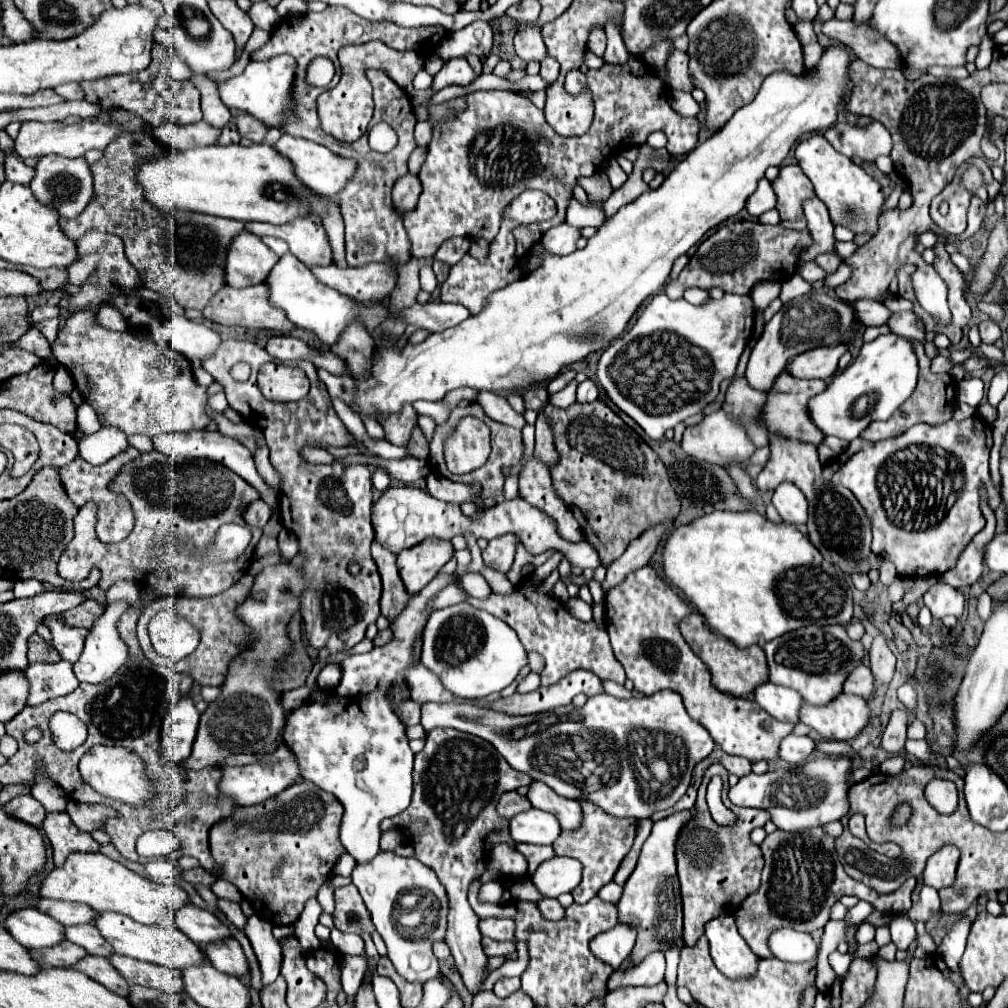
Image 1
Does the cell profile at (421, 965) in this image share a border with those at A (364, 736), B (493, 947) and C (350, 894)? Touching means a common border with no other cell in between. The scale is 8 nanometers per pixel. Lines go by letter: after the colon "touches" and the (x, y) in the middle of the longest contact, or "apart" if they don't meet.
A: touches (369, 861)
B: apart
C: touches (364, 904)

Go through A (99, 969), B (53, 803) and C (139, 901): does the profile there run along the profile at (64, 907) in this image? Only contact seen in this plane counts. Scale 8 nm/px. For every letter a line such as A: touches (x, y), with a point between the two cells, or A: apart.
A: apart
B: apart
C: touches (70, 901)

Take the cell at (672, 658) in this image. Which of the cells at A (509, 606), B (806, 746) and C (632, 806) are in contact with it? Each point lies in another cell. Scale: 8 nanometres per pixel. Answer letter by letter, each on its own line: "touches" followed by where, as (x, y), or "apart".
A: touches (614, 655)
B: touches (778, 744)
C: touches (685, 709)

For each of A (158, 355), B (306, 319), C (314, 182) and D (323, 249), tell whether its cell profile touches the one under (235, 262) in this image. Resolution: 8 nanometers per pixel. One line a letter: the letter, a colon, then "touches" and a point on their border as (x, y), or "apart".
A: apart
B: touches (269, 270)
C: apart
D: touches (252, 233)

